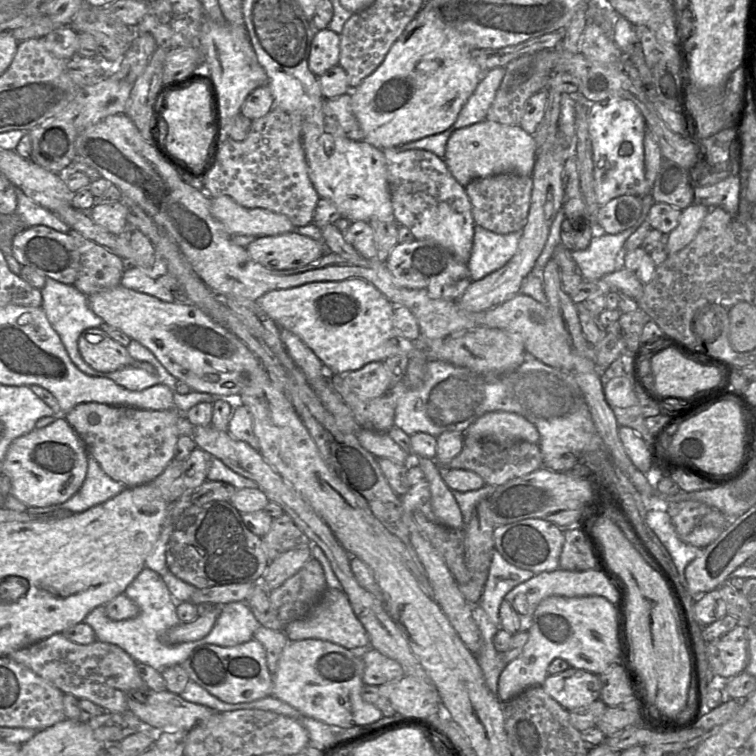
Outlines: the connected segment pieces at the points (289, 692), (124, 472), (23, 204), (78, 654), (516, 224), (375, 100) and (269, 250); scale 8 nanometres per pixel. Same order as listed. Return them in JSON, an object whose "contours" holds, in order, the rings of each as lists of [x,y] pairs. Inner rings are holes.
{"contours":[[[[320,639],[289,641],[280,655],[276,671],[273,674],[272,695],[307,717],[343,729],[376,722],[382,718],[382,712],[374,705],[365,702],[361,696],[362,688],[365,685],[363,653],[367,650],[368,647],[357,652]]],[[[87,402],[62,415],[102,470],[126,487],[134,487],[152,482],[173,460],[180,436],[177,421],[184,414],[176,408],[157,411]]],[[[16,187],[17,209],[16,213],[23,219],[27,227],[44,225],[62,233],[71,229],[56,213],[46,209],[29,198],[22,190]]],[[[57,633],[4,657],[26,666],[64,694],[89,700],[112,713],[129,710],[127,699],[130,691],[149,689],[139,675],[136,661],[128,653],[115,644],[98,640],[81,645],[68,640],[63,633]]],[[[502,173],[472,180],[465,186],[475,223],[497,234],[521,232],[526,225],[533,191],[532,175]]],[[[422,7],[391,46],[380,66],[359,86],[350,87],[347,92],[351,94],[352,109],[363,130],[363,140],[383,150],[439,134],[450,128],[485,75],[473,60],[472,50],[463,34],[445,23],[435,8]]],[[[297,232],[258,237],[246,247],[255,262],[270,270],[291,270],[309,265],[327,251],[324,242]]]]}

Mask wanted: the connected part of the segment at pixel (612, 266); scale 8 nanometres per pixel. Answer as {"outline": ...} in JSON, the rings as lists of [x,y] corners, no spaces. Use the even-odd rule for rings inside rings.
{"outline":[[[639,226],[618,234],[596,232],[585,250],[572,251],[571,255],[586,281],[599,281],[623,266],[624,244]]]}

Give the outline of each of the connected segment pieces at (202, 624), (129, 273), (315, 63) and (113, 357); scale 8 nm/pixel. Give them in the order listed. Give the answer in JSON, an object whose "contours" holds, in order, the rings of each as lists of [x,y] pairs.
{"contours":[[[[214,606],[206,615],[199,616],[190,623],[179,623],[167,629],[159,636],[160,642],[165,646],[175,646],[205,637],[215,625],[220,610],[221,606]]],[[[136,266],[126,267],[120,285],[136,292],[148,294],[166,303],[176,302],[169,291],[157,283],[156,274]]],[[[330,29],[315,30],[308,58],[310,71],[321,76],[339,64],[340,35]]],[[[100,327],[85,330],[78,339],[78,350],[82,359],[99,372],[114,372],[134,361],[127,348],[112,339]]]]}

